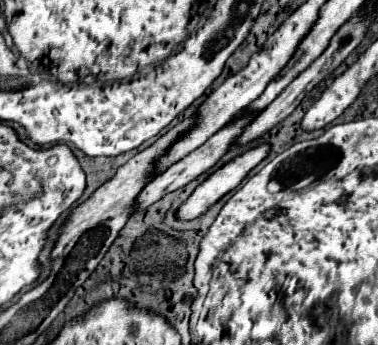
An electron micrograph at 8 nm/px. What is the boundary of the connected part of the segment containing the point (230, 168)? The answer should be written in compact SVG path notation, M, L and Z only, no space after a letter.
M267 145L255 147L239 157L235 157L231 163L227 163L225 167L221 167L219 171L215 171L213 175L209 175L195 191L193 195L181 205L179 209L179 219L195 219L199 215L203 215L219 197L223 197L225 193L229 193L231 189L235 189L241 179L269 153Z

